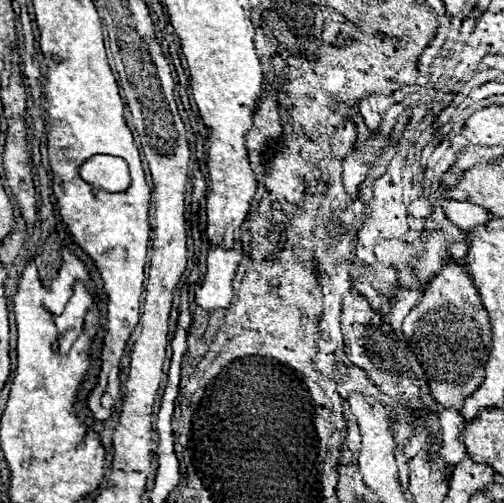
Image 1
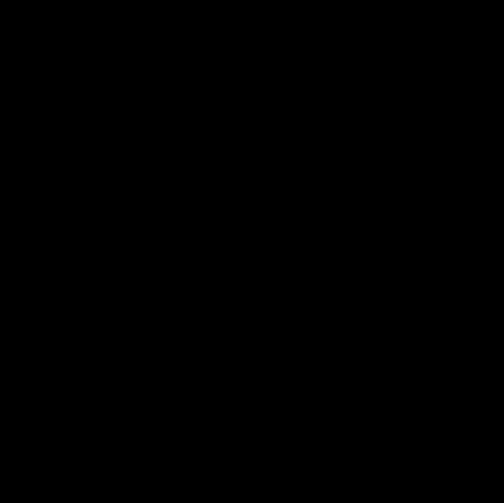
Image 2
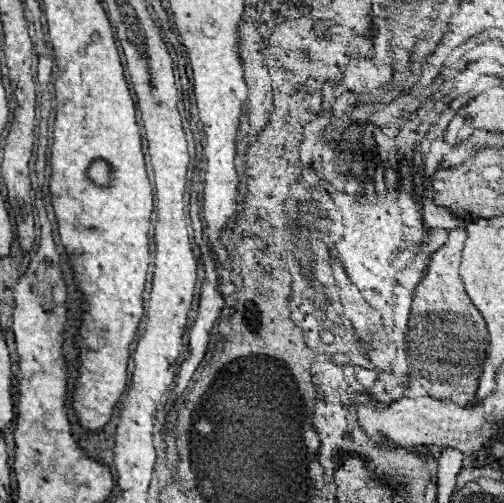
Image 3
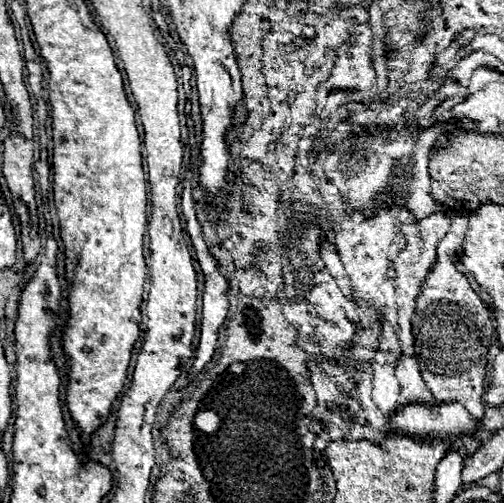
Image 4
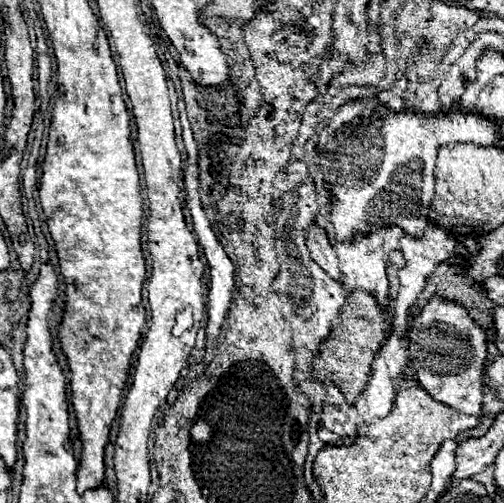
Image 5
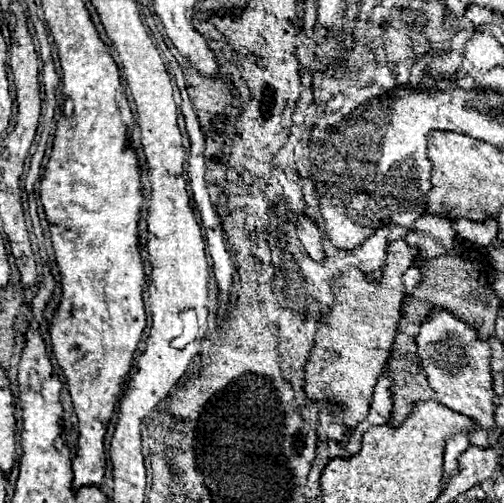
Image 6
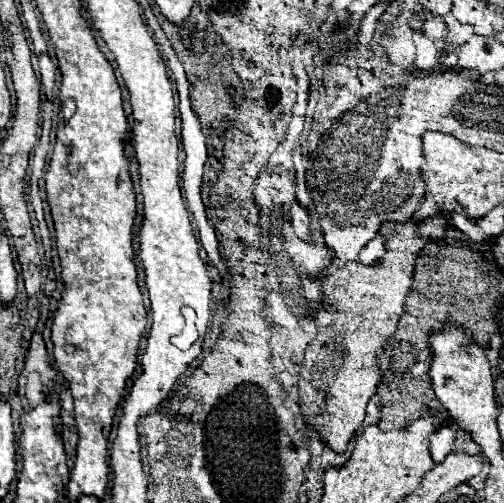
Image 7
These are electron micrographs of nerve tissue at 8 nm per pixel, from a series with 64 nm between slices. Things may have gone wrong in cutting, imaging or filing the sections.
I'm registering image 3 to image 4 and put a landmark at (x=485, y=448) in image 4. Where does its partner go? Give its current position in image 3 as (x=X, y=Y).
(x=483, y=443)

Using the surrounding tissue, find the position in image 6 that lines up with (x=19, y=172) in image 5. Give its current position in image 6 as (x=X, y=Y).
(x=23, y=171)

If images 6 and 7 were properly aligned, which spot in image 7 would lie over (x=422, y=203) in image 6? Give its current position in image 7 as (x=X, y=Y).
(x=421, y=202)

